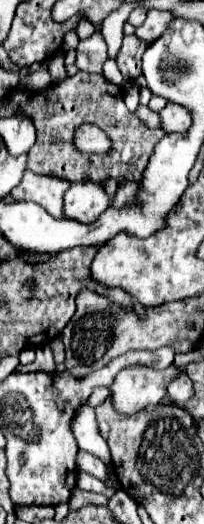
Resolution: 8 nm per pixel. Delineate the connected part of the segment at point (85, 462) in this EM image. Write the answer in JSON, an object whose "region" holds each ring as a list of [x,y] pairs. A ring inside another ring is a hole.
{"region":[[[78,451],[78,457],[76,457],[76,467],[78,471],[86,471],[102,481],[108,479],[108,473],[106,473],[106,465],[92,453],[86,453],[86,451]]]}

